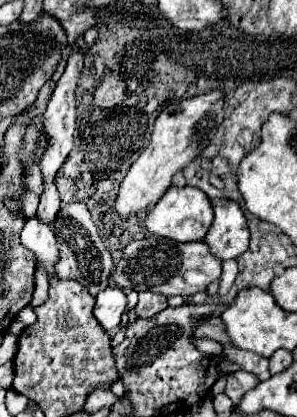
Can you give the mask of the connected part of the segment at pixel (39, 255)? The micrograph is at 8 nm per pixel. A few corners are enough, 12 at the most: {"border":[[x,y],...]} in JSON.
{"border":[[35,217],[21,231],[37,269],[55,277],[59,245],[49,225]]}

